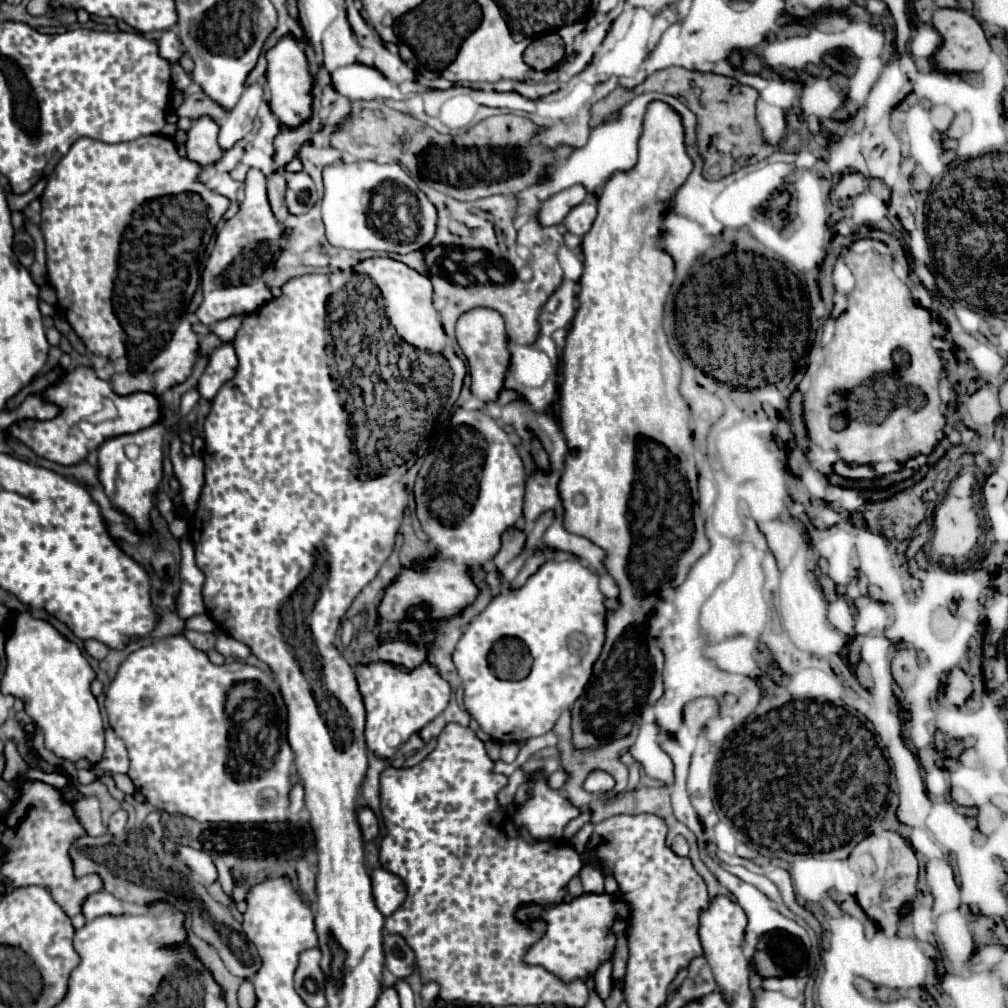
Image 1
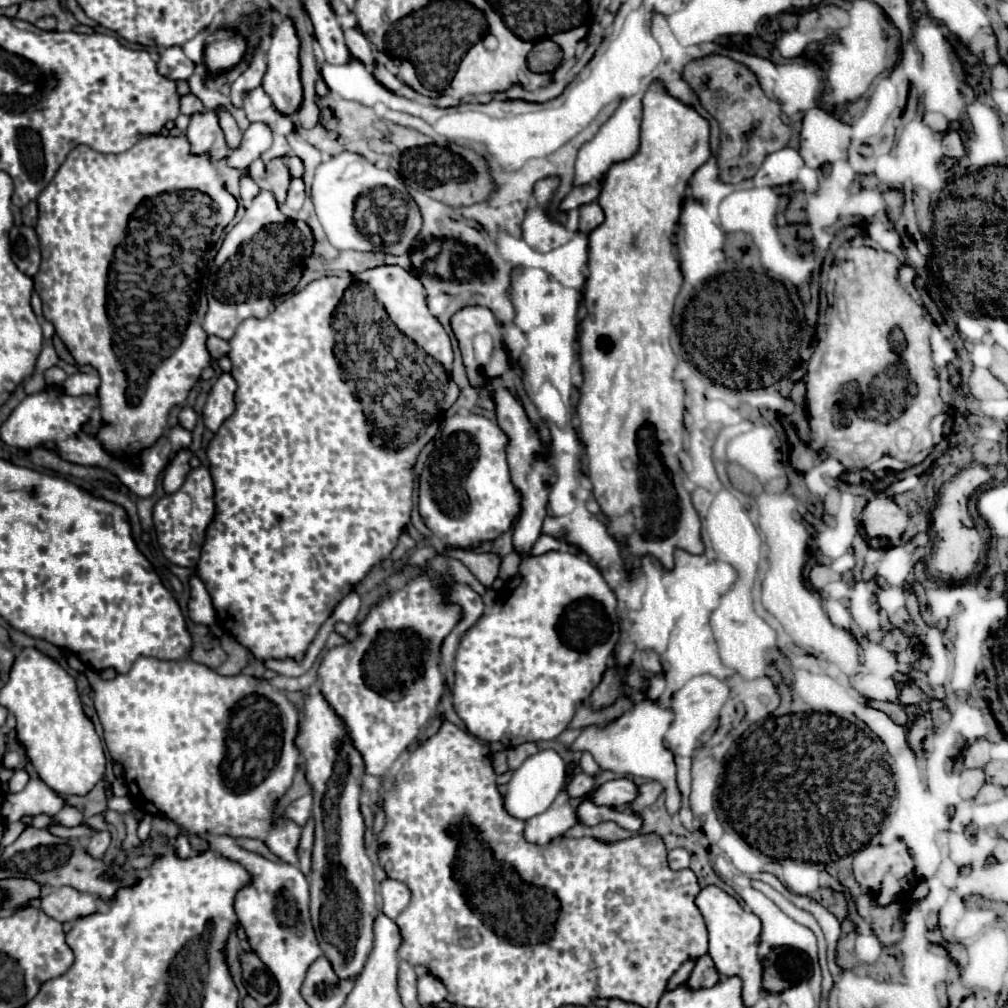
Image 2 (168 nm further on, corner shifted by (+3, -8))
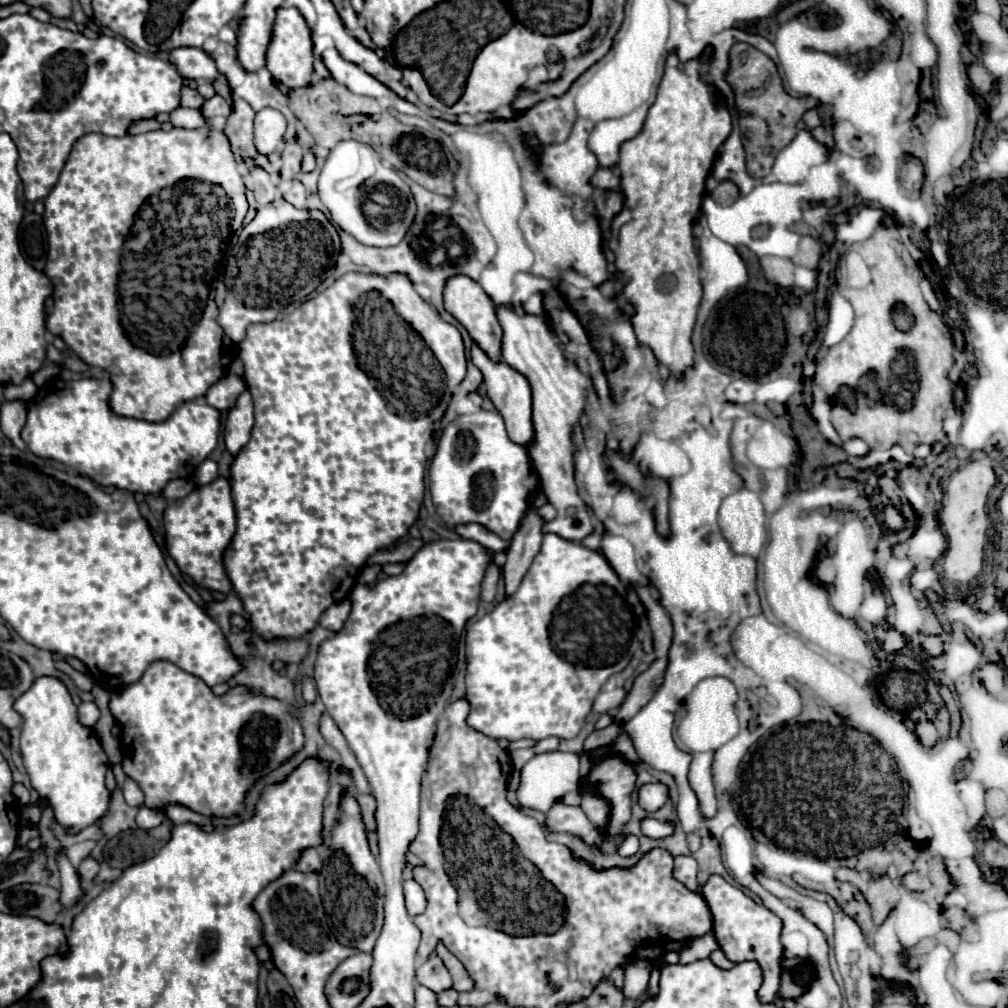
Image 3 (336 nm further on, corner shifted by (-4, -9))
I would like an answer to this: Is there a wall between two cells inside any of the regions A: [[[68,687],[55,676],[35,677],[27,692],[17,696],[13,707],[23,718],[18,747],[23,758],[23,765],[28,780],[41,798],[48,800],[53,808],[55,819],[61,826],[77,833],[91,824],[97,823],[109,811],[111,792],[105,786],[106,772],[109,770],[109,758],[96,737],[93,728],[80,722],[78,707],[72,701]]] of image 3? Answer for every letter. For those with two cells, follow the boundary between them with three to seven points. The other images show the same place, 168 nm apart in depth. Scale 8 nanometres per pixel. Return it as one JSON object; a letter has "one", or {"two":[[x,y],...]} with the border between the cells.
{"A":"one"}

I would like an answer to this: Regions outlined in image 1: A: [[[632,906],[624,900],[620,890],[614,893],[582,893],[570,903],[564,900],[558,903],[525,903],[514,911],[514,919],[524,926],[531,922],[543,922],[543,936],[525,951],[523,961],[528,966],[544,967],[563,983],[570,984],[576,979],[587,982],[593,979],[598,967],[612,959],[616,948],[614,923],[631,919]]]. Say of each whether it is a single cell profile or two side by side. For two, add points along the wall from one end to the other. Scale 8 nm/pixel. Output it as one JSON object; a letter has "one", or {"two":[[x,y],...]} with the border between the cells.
{"A":"one"}

